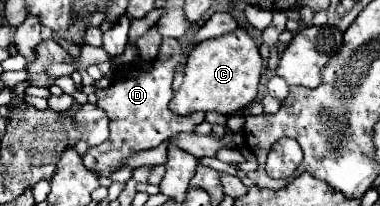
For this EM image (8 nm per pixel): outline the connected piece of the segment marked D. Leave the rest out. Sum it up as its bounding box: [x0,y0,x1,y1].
[83,37,205,177]

